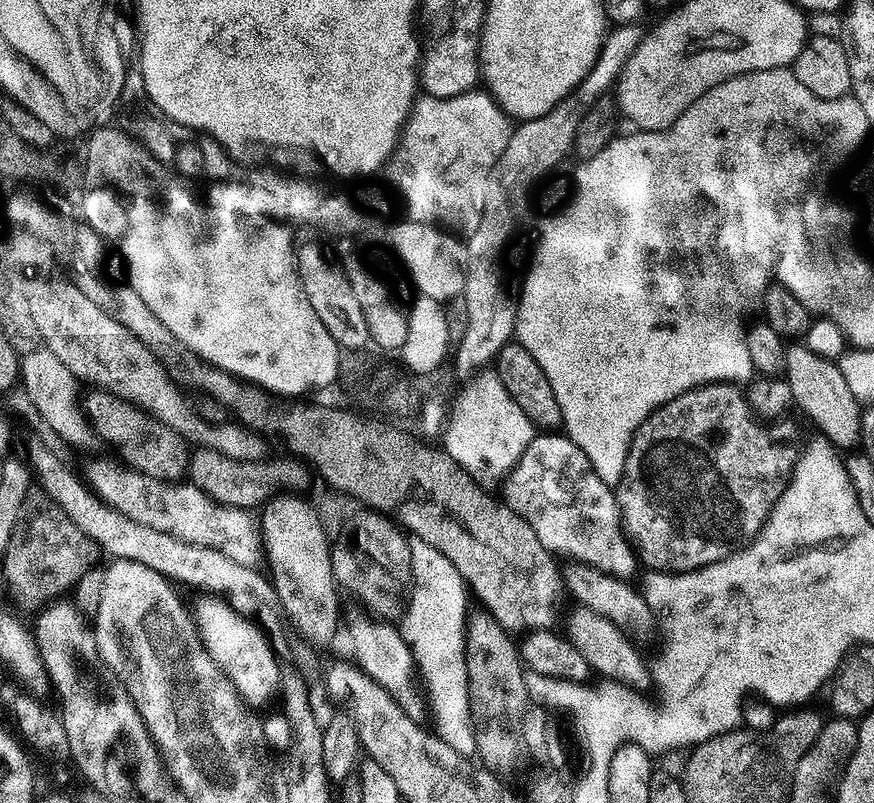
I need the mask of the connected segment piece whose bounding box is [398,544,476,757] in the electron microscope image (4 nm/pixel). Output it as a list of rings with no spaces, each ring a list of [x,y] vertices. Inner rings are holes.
[[[413,544],[410,548],[410,558],[412,583],[398,627],[411,650],[413,665],[425,684],[432,720],[436,722],[436,735],[456,753],[471,757],[476,751],[476,743],[472,716],[469,714],[465,662],[464,621],[468,613],[468,590],[457,568],[442,554],[442,550],[428,545]],[[436,680],[440,680],[440,684],[436,684]],[[452,684],[456,684],[456,688],[452,688]],[[440,696],[460,696],[460,712],[440,712]]]

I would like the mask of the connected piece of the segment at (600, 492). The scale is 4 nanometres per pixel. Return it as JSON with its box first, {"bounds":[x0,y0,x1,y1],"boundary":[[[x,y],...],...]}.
{"bounds":[502,434,638,578],"boundary":[[[564,434],[533,435],[530,446],[502,480],[502,499],[538,534],[538,542],[557,557],[593,564],[612,576],[632,578],[638,557],[620,522],[615,491],[596,473],[597,465]]]}

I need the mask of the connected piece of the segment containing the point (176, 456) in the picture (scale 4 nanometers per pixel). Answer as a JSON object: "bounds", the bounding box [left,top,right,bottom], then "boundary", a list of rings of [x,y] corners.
{"bounds":[86,390,190,482],"boundary":[[[103,390],[89,392],[92,393],[86,396],[86,414],[97,437],[113,444],[120,451],[119,459],[128,468],[165,482],[179,481],[187,473],[190,445],[184,437],[128,400]]]}

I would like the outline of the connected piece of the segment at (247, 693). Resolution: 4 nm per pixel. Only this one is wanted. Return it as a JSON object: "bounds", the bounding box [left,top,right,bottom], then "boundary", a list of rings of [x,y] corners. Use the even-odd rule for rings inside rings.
{"bounds":[194,594,280,710],"boundary":[[[200,594],[194,607],[194,619],[206,650],[228,675],[234,690],[249,708],[261,710],[279,697],[280,662],[256,620],[240,613],[220,594]]]}

